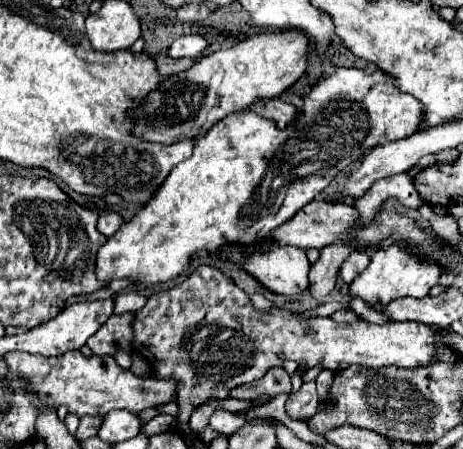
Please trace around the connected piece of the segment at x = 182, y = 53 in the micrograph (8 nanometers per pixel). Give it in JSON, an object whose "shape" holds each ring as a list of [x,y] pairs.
{"shape":[[[182,35],[178,37],[170,47],[168,47],[168,55],[172,59],[180,59],[180,57],[198,57],[204,49],[208,47],[206,39],[200,35]]]}

